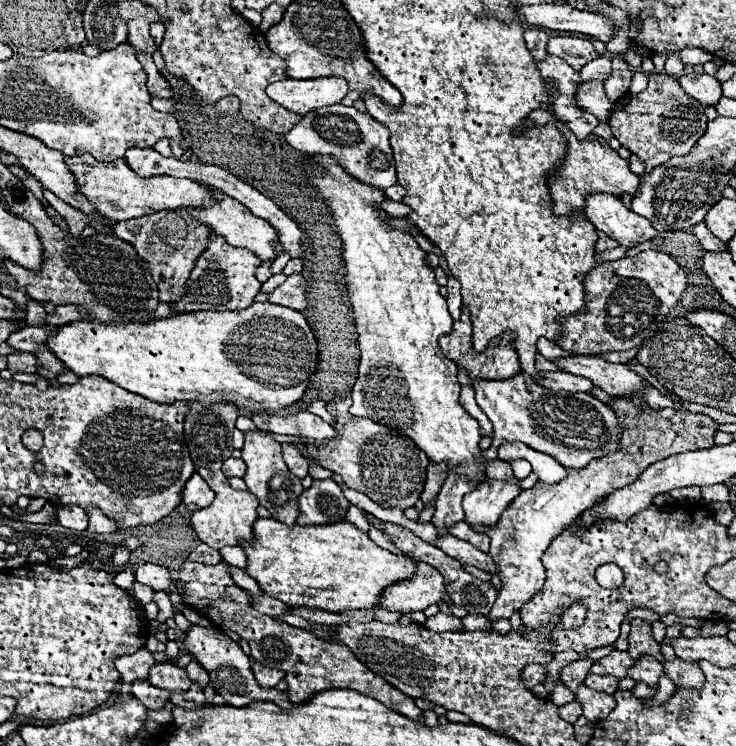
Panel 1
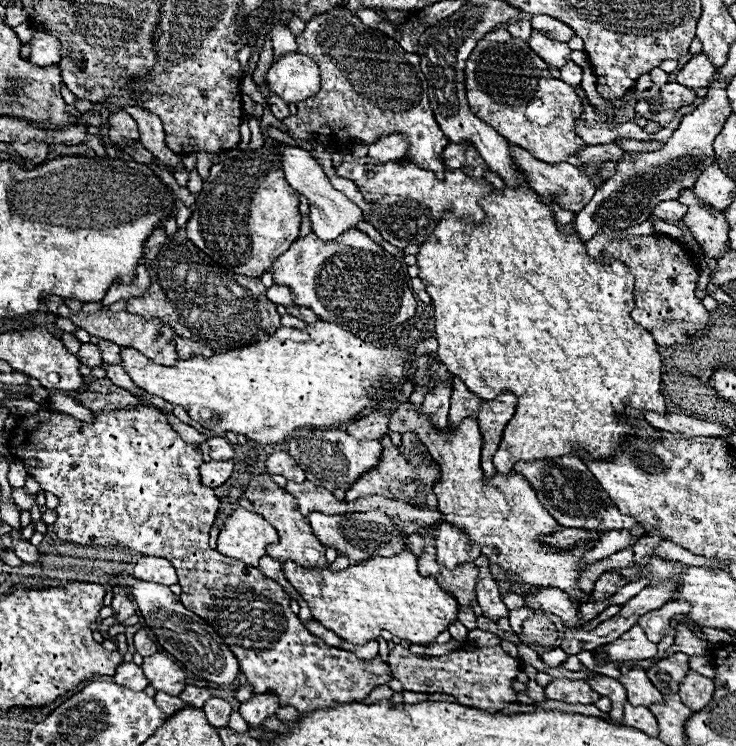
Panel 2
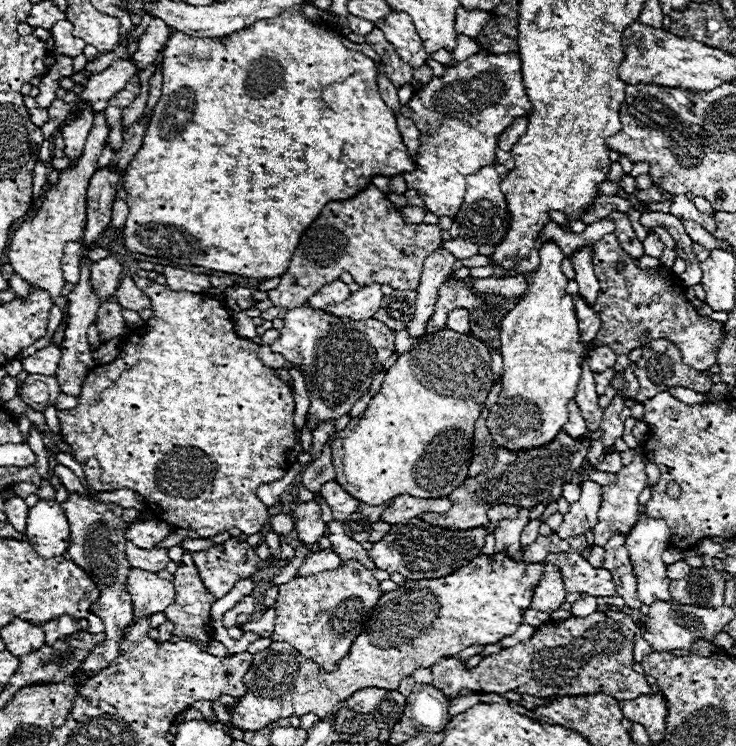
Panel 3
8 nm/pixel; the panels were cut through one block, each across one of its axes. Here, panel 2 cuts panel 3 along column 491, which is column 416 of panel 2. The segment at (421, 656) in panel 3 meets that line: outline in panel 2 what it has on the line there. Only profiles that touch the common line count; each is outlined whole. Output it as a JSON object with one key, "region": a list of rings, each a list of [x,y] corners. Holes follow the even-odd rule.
{"region":[[[408,550],[390,558],[370,558],[342,572],[332,572],[330,568],[302,568],[294,562],[286,562],[284,574],[306,600],[314,620],[352,644],[376,640],[382,630],[410,644],[430,644],[458,620],[458,602],[446,594],[436,580],[420,576],[418,556]]]}

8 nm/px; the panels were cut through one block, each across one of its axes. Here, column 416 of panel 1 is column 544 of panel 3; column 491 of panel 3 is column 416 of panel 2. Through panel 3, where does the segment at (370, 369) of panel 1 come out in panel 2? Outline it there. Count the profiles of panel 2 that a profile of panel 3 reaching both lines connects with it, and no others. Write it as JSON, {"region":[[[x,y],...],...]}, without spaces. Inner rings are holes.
{"region":[[[402,404],[392,414],[388,428],[400,434],[416,432],[416,436],[426,444],[428,452],[442,468],[442,478],[434,486],[434,494],[438,498],[438,510],[444,514],[444,522],[454,524],[470,538],[470,544],[480,546],[482,554],[488,558],[490,574],[502,594],[514,592],[524,596],[540,588],[562,588],[578,600],[586,596],[578,586],[578,580],[590,564],[580,564],[584,554],[598,544],[598,538],[578,542],[568,550],[556,550],[542,544],[538,538],[558,532],[560,524],[542,508],[534,488],[524,480],[524,476],[512,472],[510,476],[496,474],[494,478],[484,480],[480,468],[482,436],[474,416],[466,418],[458,428],[446,428],[446,432],[440,434],[428,416],[418,414],[418,408],[408,410],[408,404]]]}

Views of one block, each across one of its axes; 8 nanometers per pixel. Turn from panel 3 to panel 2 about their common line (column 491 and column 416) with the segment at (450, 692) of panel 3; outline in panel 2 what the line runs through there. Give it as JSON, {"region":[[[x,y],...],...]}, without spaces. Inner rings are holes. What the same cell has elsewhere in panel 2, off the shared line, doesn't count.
{"region":[[[400,644],[390,650],[390,672],[396,680],[402,682],[404,690],[410,692],[444,692],[458,698],[460,704],[480,708],[484,712],[498,712],[508,702],[516,702],[516,692],[510,686],[512,680],[516,680],[516,672],[520,670],[520,664],[512,660],[500,646],[470,646],[466,650],[450,652],[444,656],[434,656],[430,660],[422,660],[416,654],[410,654],[408,648],[402,648]]]}

